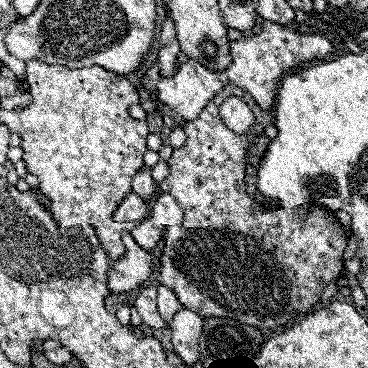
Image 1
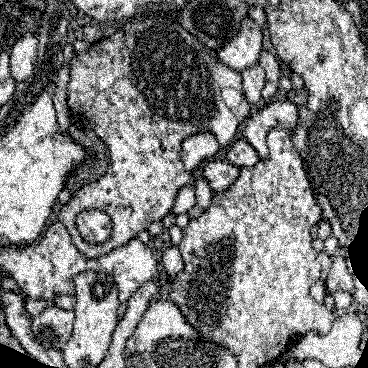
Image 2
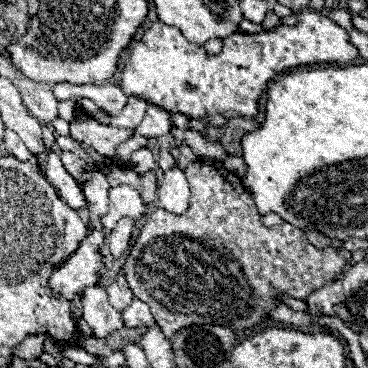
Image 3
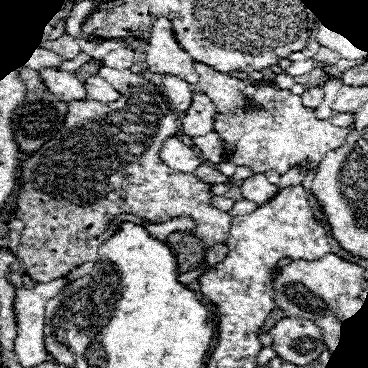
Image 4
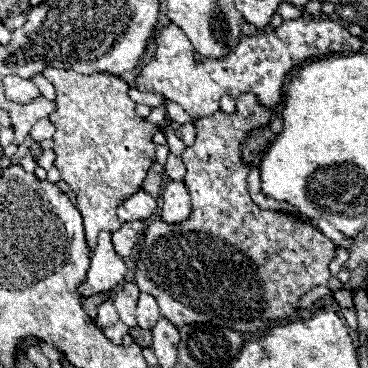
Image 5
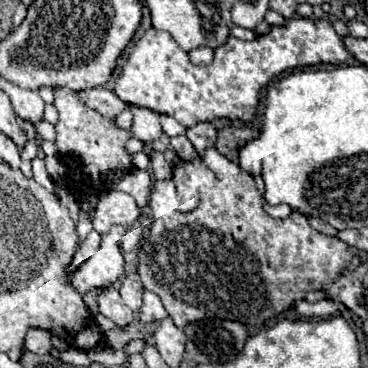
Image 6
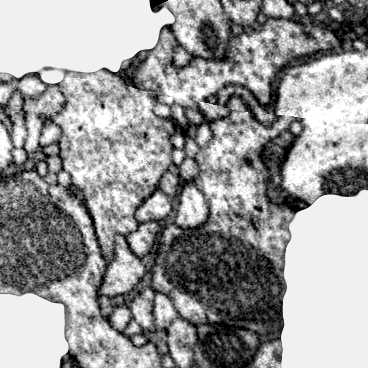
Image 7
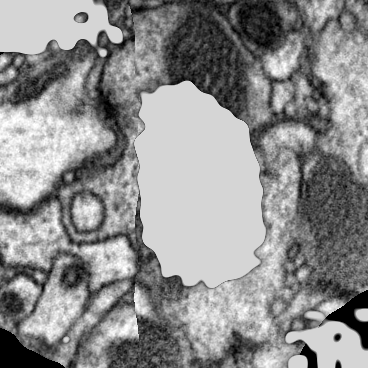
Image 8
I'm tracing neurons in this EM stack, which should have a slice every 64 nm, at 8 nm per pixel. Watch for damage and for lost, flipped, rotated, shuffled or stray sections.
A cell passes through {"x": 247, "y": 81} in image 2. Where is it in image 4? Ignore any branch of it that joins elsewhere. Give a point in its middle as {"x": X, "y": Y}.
{"x": 97, "y": 89}

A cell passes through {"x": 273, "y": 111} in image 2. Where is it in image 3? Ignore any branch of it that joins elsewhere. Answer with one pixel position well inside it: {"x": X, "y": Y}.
{"x": 84, "y": 267}

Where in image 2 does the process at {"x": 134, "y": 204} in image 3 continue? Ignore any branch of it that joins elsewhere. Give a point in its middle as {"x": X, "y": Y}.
{"x": 220, "y": 173}

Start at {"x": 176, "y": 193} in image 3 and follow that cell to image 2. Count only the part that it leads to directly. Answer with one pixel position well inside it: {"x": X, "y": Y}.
{"x": 196, "y": 148}

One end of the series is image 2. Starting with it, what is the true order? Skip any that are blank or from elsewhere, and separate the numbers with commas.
2, 8, 1, 7, 5, 4, 6, 3

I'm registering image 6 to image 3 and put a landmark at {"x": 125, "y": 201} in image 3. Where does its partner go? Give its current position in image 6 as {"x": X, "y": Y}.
{"x": 115, "y": 207}

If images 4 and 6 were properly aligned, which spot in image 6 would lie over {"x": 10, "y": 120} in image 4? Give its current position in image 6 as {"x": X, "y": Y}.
{"x": 232, "y": 362}

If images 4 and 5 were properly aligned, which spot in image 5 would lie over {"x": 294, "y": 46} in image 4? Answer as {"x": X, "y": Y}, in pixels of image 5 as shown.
{"x": 19, "y": 170}

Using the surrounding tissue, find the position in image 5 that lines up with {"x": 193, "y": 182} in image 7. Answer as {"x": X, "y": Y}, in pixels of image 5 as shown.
{"x": 180, "y": 181}

